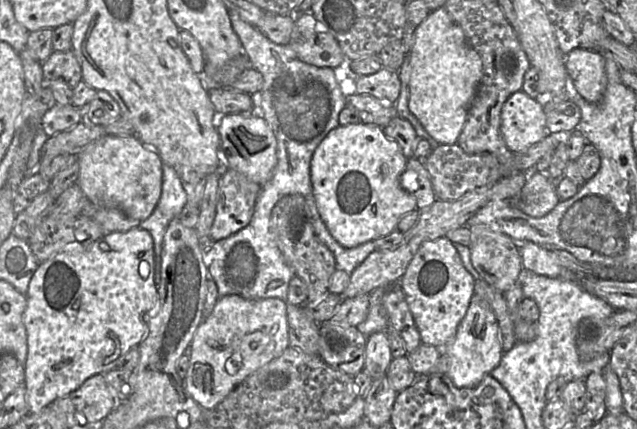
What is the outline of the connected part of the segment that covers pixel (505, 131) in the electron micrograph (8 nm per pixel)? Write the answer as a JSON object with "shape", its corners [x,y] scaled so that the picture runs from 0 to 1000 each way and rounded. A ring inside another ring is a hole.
{"shape":[[[821,210],[799,224],[786,256],[785,305],[796,343],[807,357],[821,357],[859,312],[857,268],[851,231],[840,231]]]}

